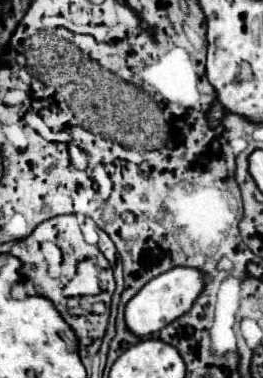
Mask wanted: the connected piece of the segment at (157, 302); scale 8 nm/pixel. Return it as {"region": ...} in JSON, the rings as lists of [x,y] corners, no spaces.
{"region":[[[176,266],[176,268],[156,276],[126,304],[126,310],[124,310],[126,328],[138,338],[144,338],[148,334],[162,330],[164,326],[168,326],[170,322],[174,322],[176,318],[180,318],[184,312],[190,310],[192,302],[200,296],[202,286],[204,286],[204,274],[196,268]]]}

